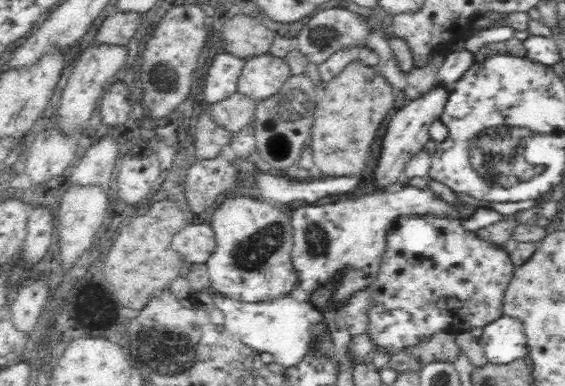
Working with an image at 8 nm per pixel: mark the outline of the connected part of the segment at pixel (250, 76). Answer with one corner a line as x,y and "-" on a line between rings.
256,54
243,60
236,83
239,92
258,101
285,88
285,81
291,73
283,59
270,54

